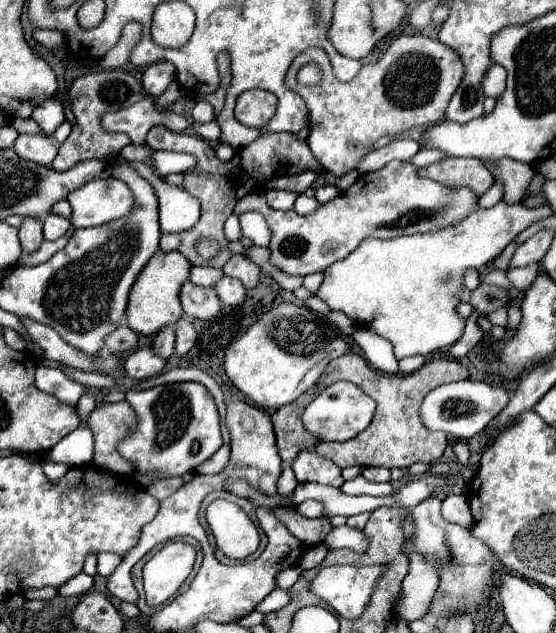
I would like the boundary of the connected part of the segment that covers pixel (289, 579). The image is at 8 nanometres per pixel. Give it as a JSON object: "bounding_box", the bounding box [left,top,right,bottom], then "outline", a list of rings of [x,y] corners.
{"bounding_box":[276,565,302,589],"outline":[[[292,565],[292,567],[284,569],[284,571],[278,575],[278,579],[276,579],[276,581],[278,581],[278,587],[280,587],[280,589],[290,589],[290,587],[298,581],[300,573],[302,573],[300,565]]]}

